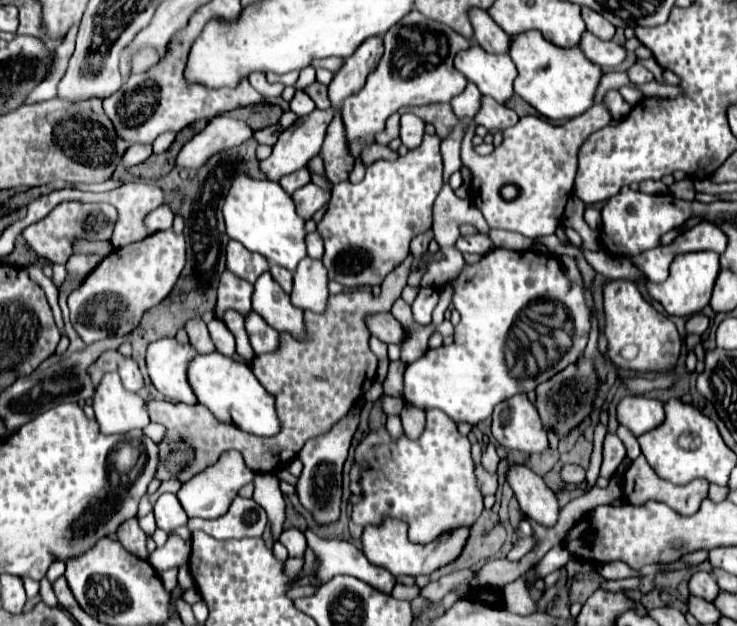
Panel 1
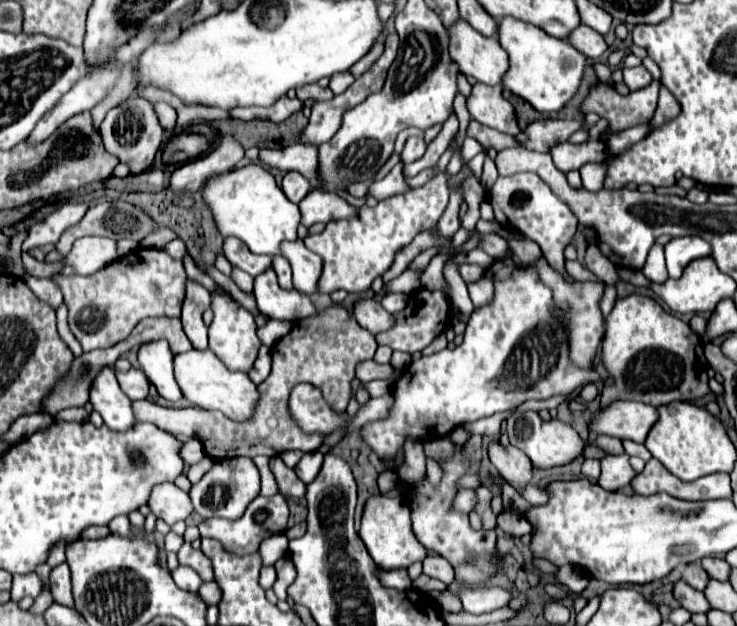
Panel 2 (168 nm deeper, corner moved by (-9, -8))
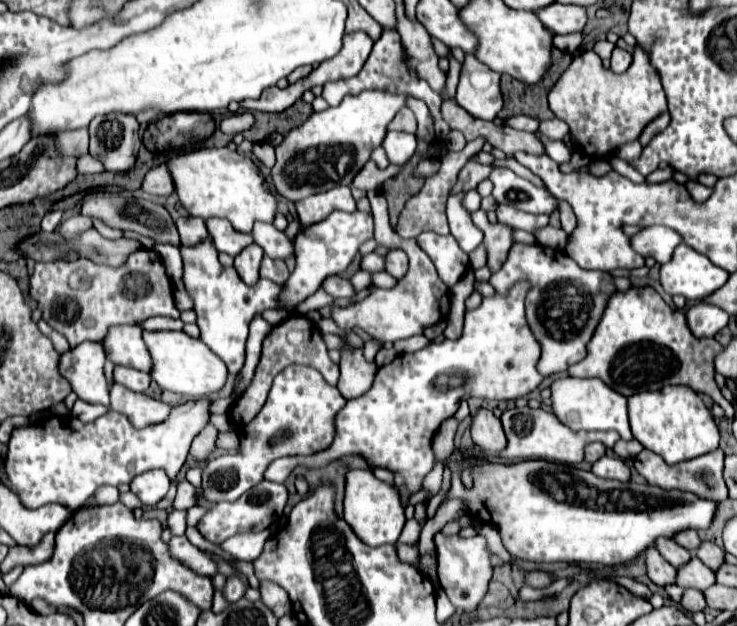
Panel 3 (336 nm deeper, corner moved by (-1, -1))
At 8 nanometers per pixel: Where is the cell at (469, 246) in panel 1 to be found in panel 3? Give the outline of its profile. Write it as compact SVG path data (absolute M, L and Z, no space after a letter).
M359 270L359 272L357 272L353 278L351 278L351 284L357 288L357 292L361 292L361 290L365 290L365 288L373 286L373 280L371 280L371 276L373 276L373 272Z

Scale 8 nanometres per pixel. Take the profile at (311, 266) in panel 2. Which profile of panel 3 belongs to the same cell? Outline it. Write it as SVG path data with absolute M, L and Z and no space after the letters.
M257 222L253 226L253 240L255 244L259 244L263 248L263 252L271 258L277 258L277 260L287 260L287 258L293 258L293 240L287 238L283 232L279 232L273 224L263 224L263 222Z

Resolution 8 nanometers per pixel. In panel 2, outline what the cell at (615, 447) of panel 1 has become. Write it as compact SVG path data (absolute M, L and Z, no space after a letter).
M607 455L601 459L601 477L597 483L607 491L617 491L629 485L635 475L637 473L631 469L627 455Z

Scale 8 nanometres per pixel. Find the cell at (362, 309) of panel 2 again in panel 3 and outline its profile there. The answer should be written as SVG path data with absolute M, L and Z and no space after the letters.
M331 276L323 282L321 286L327 294L331 294L333 298L347 298L347 300L355 300L355 288L353 284L347 280L347 278L341 278L341 276Z

